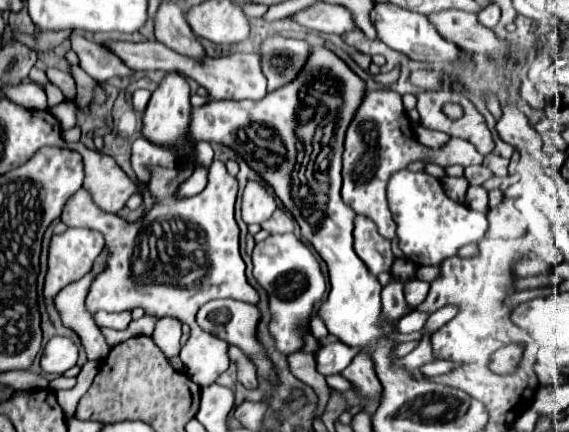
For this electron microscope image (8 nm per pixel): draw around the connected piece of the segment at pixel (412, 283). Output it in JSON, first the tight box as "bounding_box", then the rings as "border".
{"bounding_box":[408,279,428,307],"border":[[[410,279],[408,281],[408,305],[418,307],[428,293],[428,283],[420,281],[420,279]]]}

